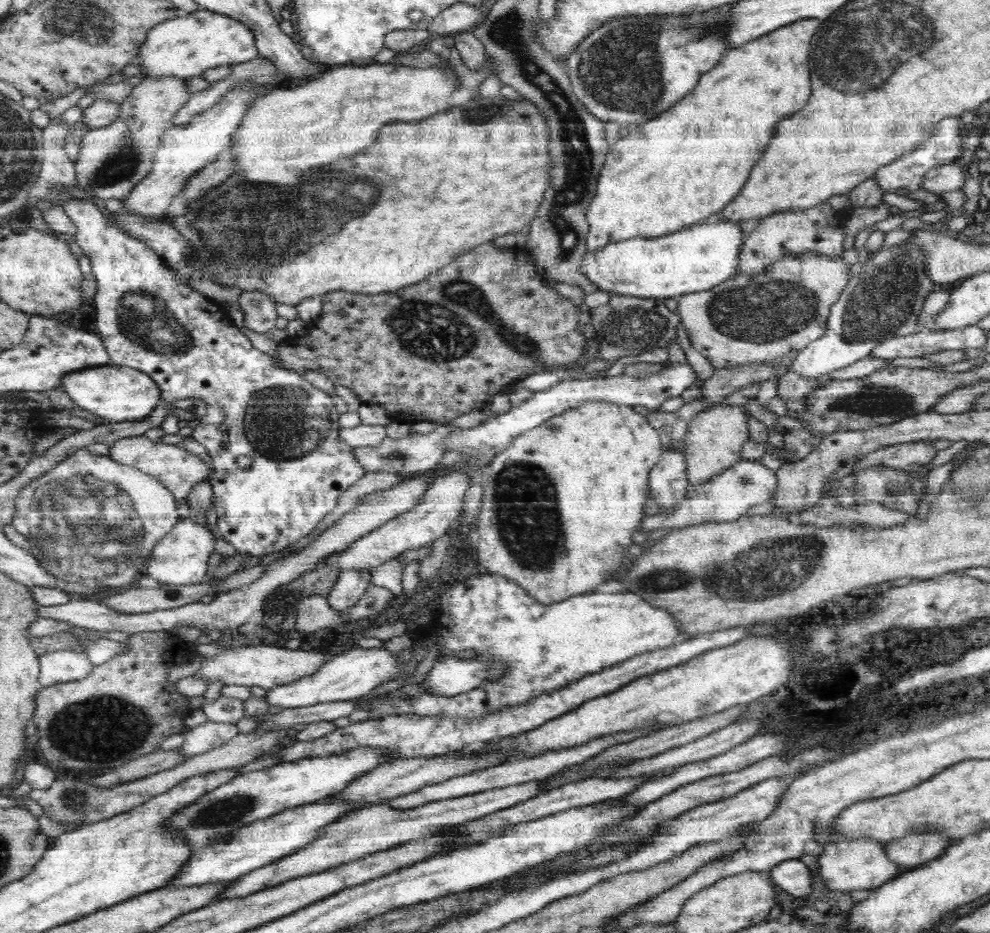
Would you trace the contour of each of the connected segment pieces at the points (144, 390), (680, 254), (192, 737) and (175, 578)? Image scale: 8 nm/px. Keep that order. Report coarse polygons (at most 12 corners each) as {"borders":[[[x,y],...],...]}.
{"borders":[[[108,365],[66,374],[74,405],[109,422],[149,417],[150,376]],[[738,221],[612,242],[582,273],[612,295],[677,298],[738,272]],[[204,722],[185,734],[181,760],[218,748],[238,734],[236,723]],[[179,519],[154,545],[145,574],[160,583],[203,582],[214,538]]]}

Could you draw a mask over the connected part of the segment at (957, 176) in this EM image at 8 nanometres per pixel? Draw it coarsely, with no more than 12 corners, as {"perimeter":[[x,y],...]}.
{"perimeter":[[960,159],[924,175],[922,188],[943,194],[961,189],[968,171]]}

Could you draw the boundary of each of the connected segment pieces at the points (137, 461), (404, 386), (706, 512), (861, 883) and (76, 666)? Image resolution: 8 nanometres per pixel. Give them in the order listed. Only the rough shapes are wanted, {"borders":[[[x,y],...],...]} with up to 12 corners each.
{"borders":[[[121,438],[109,457],[186,500],[211,469],[179,445]],[[482,243],[321,294],[284,368],[448,425],[584,354],[580,307]],[[744,460],[641,532],[730,522],[771,500],[777,474]],[[874,839],[826,843],[828,890],[877,889],[902,870]],[[66,649],[39,656],[40,687],[82,680],[93,664]]]}

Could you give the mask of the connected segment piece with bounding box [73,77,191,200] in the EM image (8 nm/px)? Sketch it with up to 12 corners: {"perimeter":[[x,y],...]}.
{"perimeter":[[180,77],[143,78],[118,118],[90,129],[74,188],[126,198],[190,97]]}

